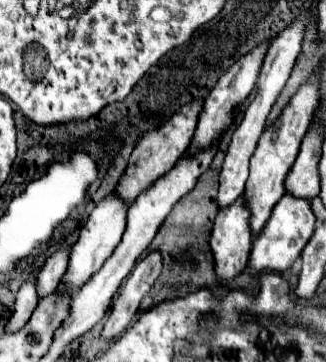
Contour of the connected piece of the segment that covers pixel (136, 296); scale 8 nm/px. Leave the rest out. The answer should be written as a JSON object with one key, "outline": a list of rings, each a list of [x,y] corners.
{"outline":[[[151,252],[137,262],[129,280],[125,282],[123,290],[119,292],[109,310],[109,318],[101,334],[105,340],[113,340],[115,336],[123,334],[123,330],[127,330],[127,326],[131,324],[133,316],[139,310],[139,302],[151,290],[153,282],[159,278],[161,268],[163,268],[161,252]]]}

